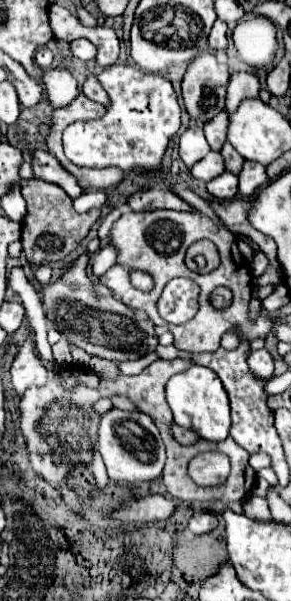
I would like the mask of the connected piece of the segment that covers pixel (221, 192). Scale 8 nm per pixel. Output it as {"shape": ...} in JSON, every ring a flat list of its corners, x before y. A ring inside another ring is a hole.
{"shape":[[222,172,208,182,208,192,218,200,232,200,238,194,238,176,232,172]]}

